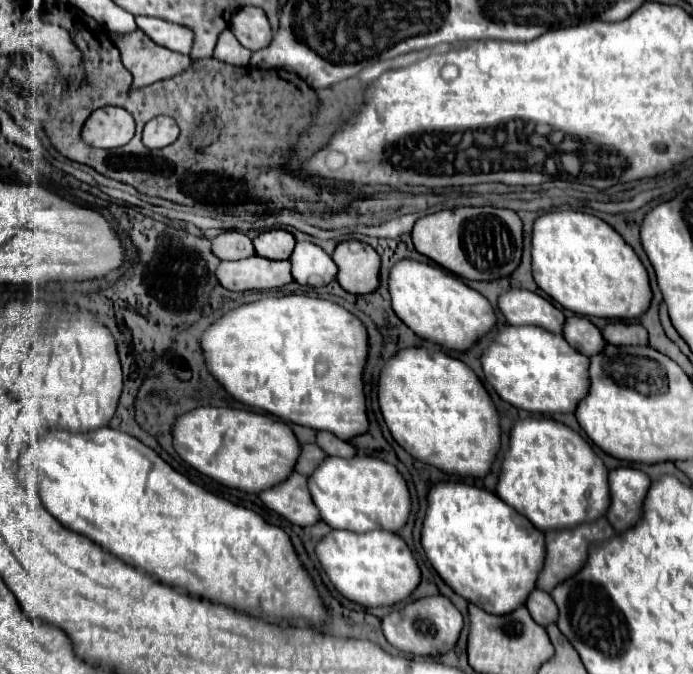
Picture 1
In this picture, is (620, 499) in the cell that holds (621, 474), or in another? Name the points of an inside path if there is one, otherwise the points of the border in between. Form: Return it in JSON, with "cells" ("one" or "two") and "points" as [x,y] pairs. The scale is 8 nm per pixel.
{"cells":"one","points":[[620,492]]}

